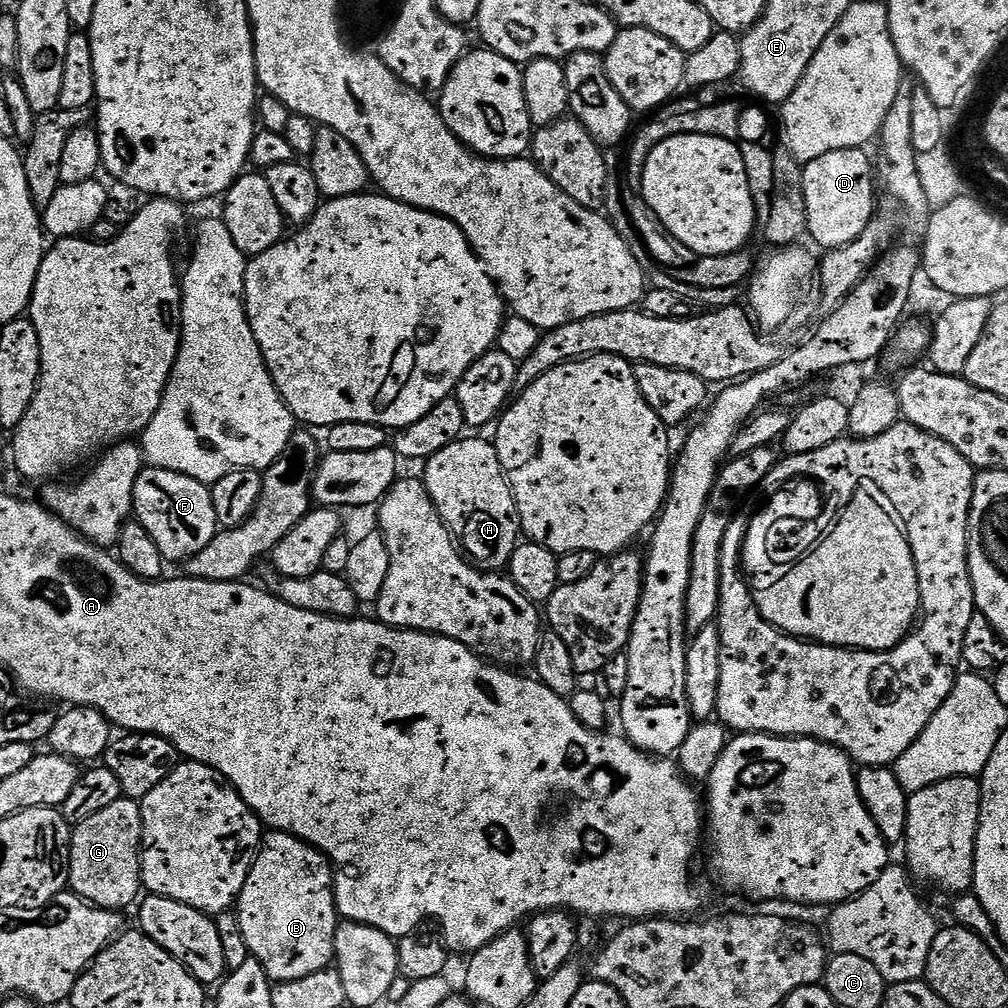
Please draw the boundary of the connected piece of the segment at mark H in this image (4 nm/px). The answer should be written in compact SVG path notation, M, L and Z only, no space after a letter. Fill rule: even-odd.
M468 439L456 440L446 446L446 450L438 450L438 454L431 456L423 465L422 479L428 497L458 541L463 555L477 565L496 570L499 564L500 567L507 565L522 532L516 514L516 500L500 465L495 443L491 439Z

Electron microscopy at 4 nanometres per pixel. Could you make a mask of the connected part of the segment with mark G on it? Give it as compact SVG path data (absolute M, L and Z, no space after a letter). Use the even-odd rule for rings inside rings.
M127 798L114 802L114 806L106 806L106 810L98 810L94 818L86 818L86 822L75 825L70 832L68 849L71 891L97 908L125 910L132 903L133 907L142 892L140 858L143 834L140 805Z

